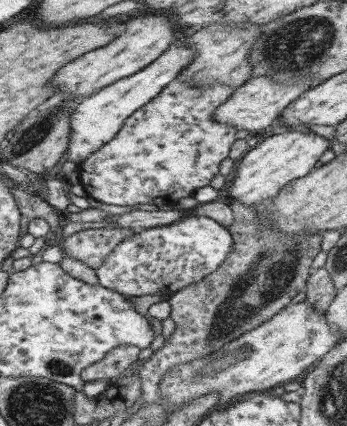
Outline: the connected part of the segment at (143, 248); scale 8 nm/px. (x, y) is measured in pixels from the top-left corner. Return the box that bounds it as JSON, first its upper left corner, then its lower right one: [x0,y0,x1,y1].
[95,215,233,297]

